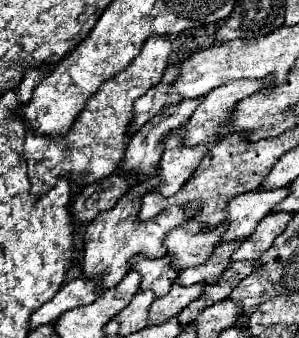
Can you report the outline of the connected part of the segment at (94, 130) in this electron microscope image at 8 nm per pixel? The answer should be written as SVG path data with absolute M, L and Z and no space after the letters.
M152 35L144 43L140 55L124 71L104 81L100 89L86 101L84 109L78 113L74 125L66 135L50 137L50 135L38 135L32 129L26 131L24 157L28 163L32 195L46 193L56 185L56 179L64 175L70 181L84 187L116 171L120 157L124 157L124 145L128 145L130 141L126 127L128 127L128 117L132 117L132 105L138 97L142 97L150 87L154 87L162 79L168 67L170 51L172 51L172 45L166 37Z

